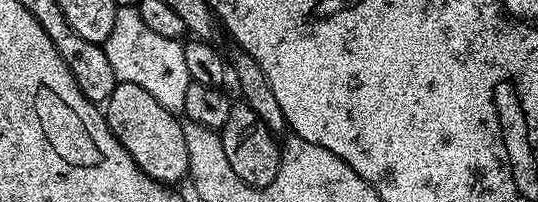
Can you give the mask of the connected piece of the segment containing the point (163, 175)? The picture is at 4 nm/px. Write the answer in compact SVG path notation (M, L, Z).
M117 82L114 93L110 93L103 108L104 120L118 137L118 141L134 157L138 169L146 173L156 183L176 185L188 174L188 158L183 137L183 122L173 112L158 103L139 85Z

